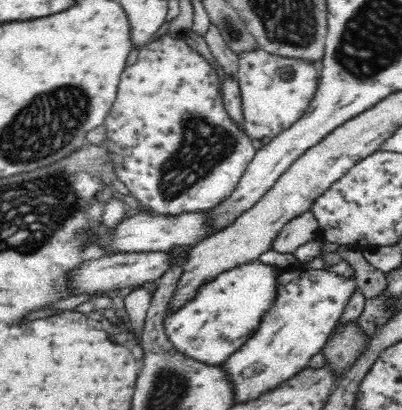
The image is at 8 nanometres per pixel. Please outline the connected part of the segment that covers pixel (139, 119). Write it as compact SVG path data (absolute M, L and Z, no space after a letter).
M165 34L160 39L145 46L140 52L137 63L124 69L115 103L104 121L107 127L106 146L116 163L118 179L127 186L136 200L147 205L147 207L151 207L155 214L179 215L191 211L203 211L203 209L211 210L214 206L218 206L231 197L241 176L246 172L247 166L254 160L255 147L251 144L250 136L231 122L224 101L221 99L221 93L219 93L217 76L217 72L209 65L207 59L191 49L184 38L171 37L169 34Z

